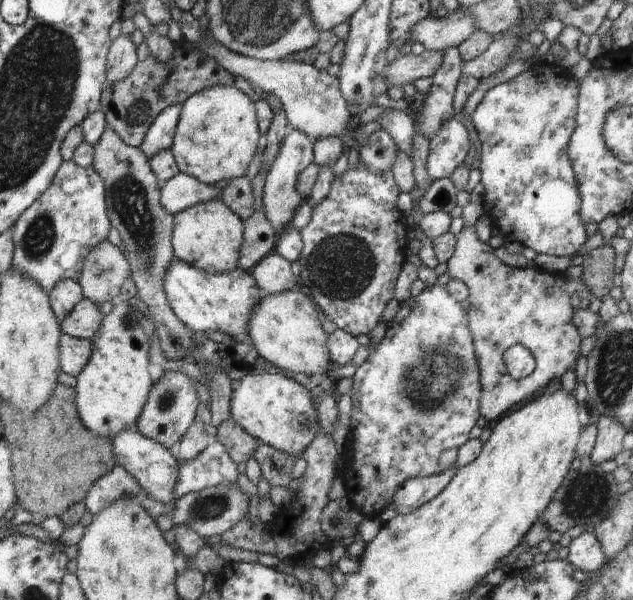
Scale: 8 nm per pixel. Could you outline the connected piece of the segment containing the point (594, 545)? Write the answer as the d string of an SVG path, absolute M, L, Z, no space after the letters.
M584 532L578 538L572 539L569 545L567 560L582 572L592 573L605 566L603 546L600 541L588 532Z

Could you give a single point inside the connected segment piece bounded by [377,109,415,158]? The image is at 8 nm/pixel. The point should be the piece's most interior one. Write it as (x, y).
(400, 126)

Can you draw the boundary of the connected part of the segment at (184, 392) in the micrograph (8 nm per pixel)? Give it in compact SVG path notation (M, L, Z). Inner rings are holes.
M166 371L162 378L150 389L147 406L137 420L138 432L142 436L155 440L169 449L186 434L190 425L196 420L198 401L192 379L179 371Z

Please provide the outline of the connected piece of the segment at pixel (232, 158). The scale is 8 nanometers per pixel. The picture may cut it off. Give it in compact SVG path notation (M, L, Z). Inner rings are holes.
M216 85L182 103L172 146L179 172L207 185L244 177L258 150L260 138L256 107L237 87Z

